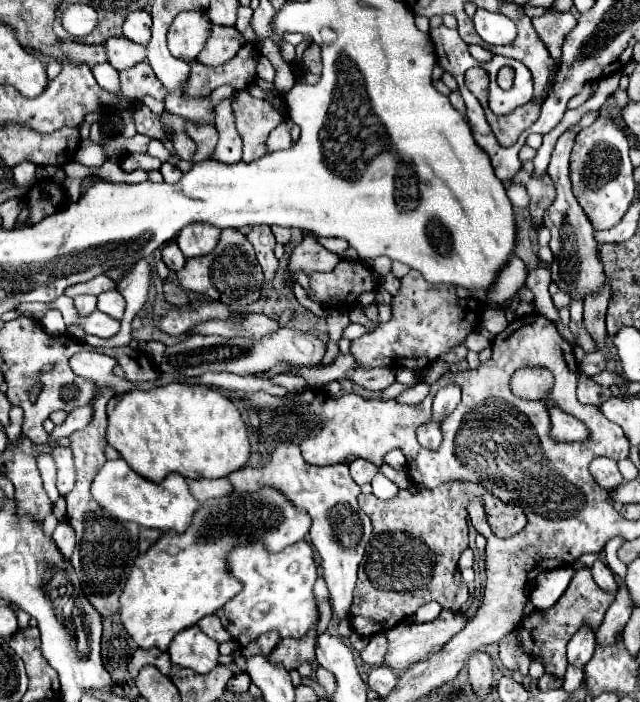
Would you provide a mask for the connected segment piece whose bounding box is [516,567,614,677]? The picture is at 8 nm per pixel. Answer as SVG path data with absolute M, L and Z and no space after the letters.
M582 567L574 573L566 593L560 597L560 601L552 609L534 611L526 621L522 621L522 625L516 631L516 641L524 653L528 653L532 659L540 659L546 665L548 673L552 673L556 677L564 677L564 673L566 673L566 643L580 627L590 627L596 633L600 629L602 619L612 601L614 601L614 595L602 591L596 585L590 569Z

